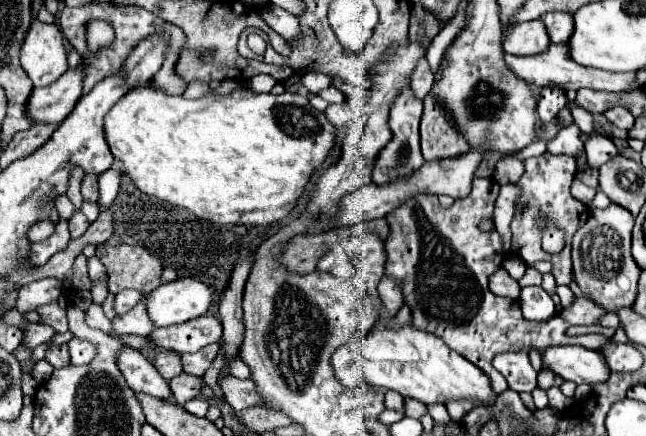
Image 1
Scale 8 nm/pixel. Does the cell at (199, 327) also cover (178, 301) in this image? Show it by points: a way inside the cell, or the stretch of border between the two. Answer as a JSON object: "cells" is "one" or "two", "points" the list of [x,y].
{"cells":"two","points":[[155,328],[174,327],[175,325],[186,323],[188,322],[188,320],[193,320],[194,318],[199,318],[200,316],[206,315]]}

